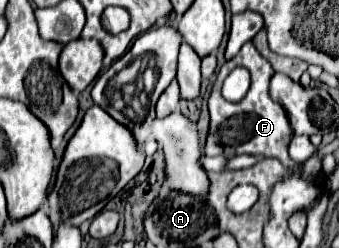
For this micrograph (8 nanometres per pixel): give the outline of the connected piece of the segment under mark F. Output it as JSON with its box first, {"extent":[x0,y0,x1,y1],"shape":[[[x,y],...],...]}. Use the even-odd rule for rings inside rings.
{"extent":[204,43,296,171],"shape":[[[246,43],[240,53],[226,61],[220,71],[216,73],[216,81],[212,85],[212,93],[208,97],[208,111],[210,111],[210,129],[204,145],[206,155],[224,155],[224,157],[234,157],[234,155],[262,155],[262,157],[276,157],[282,159],[284,167],[292,171],[296,163],[288,155],[288,143],[292,139],[292,129],[286,119],[286,113],[278,103],[274,103],[268,95],[268,83],[270,75],[274,75],[274,69],[270,63],[256,51],[252,43]],[[234,67],[246,67],[252,77],[252,85],[246,93],[246,97],[240,103],[230,103],[222,97],[220,87],[224,77],[234,69]]]}

